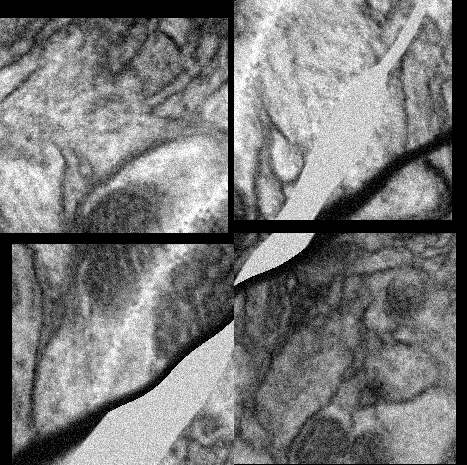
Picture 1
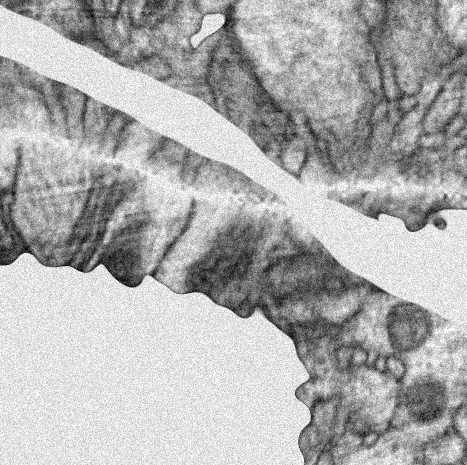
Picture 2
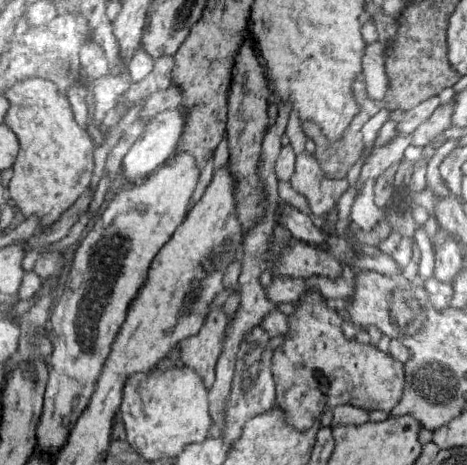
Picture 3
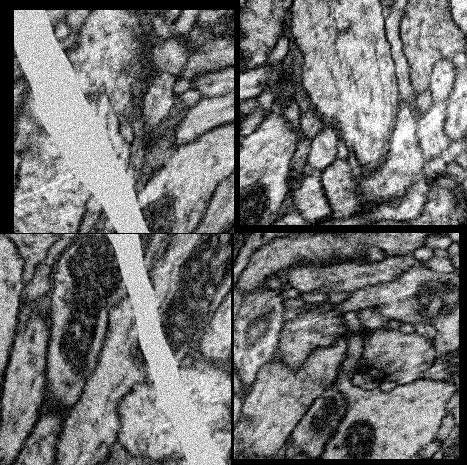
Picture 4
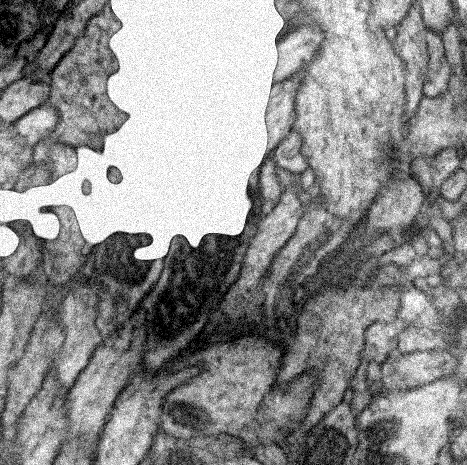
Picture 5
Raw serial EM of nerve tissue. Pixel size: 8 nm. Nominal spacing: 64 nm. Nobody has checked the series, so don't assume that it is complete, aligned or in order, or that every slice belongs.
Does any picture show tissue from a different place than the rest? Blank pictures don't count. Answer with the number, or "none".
none

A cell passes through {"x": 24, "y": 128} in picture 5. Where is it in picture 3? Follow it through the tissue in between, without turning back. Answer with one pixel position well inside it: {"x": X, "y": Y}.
{"x": 0, "y": 145}

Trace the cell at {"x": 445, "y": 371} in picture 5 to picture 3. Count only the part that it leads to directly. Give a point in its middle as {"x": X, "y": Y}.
{"x": 367, "y": 377}

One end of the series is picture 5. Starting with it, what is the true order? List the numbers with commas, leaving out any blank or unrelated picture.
5, 1, 4, 2, 3

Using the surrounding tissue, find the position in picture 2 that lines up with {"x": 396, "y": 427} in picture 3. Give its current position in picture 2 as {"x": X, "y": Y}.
{"x": 385, "y": 449}

